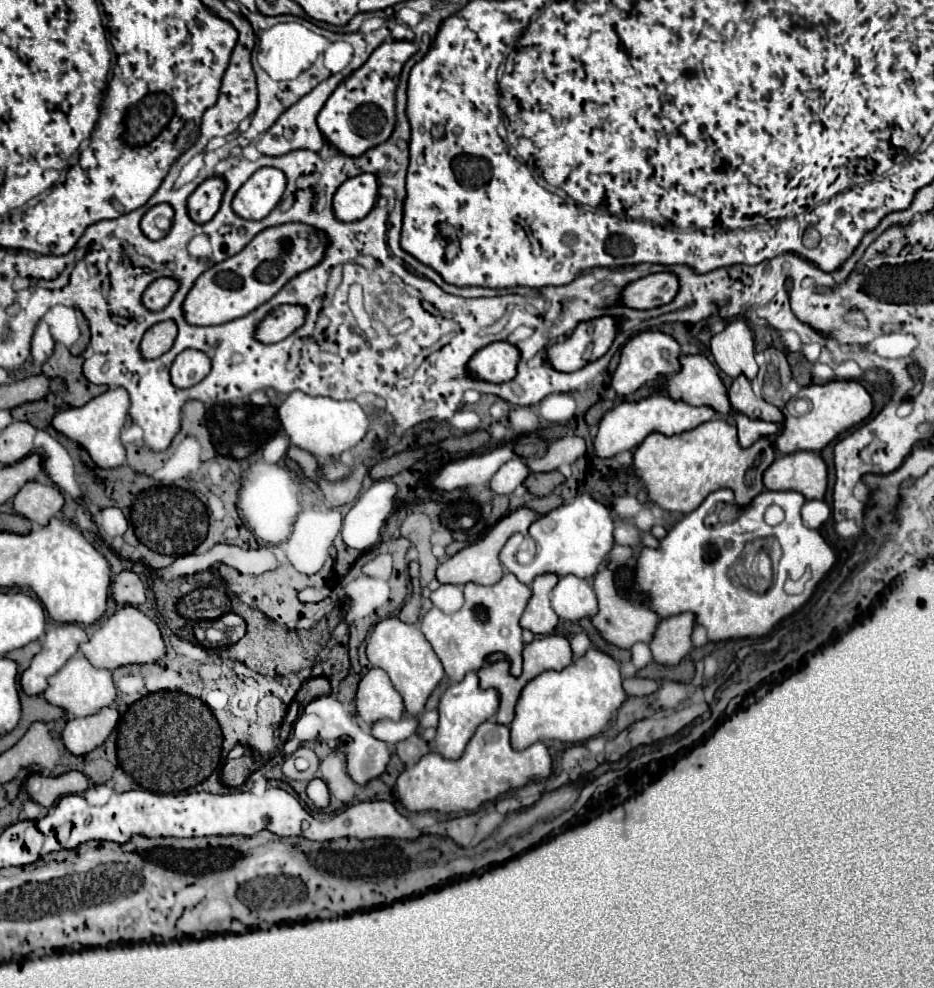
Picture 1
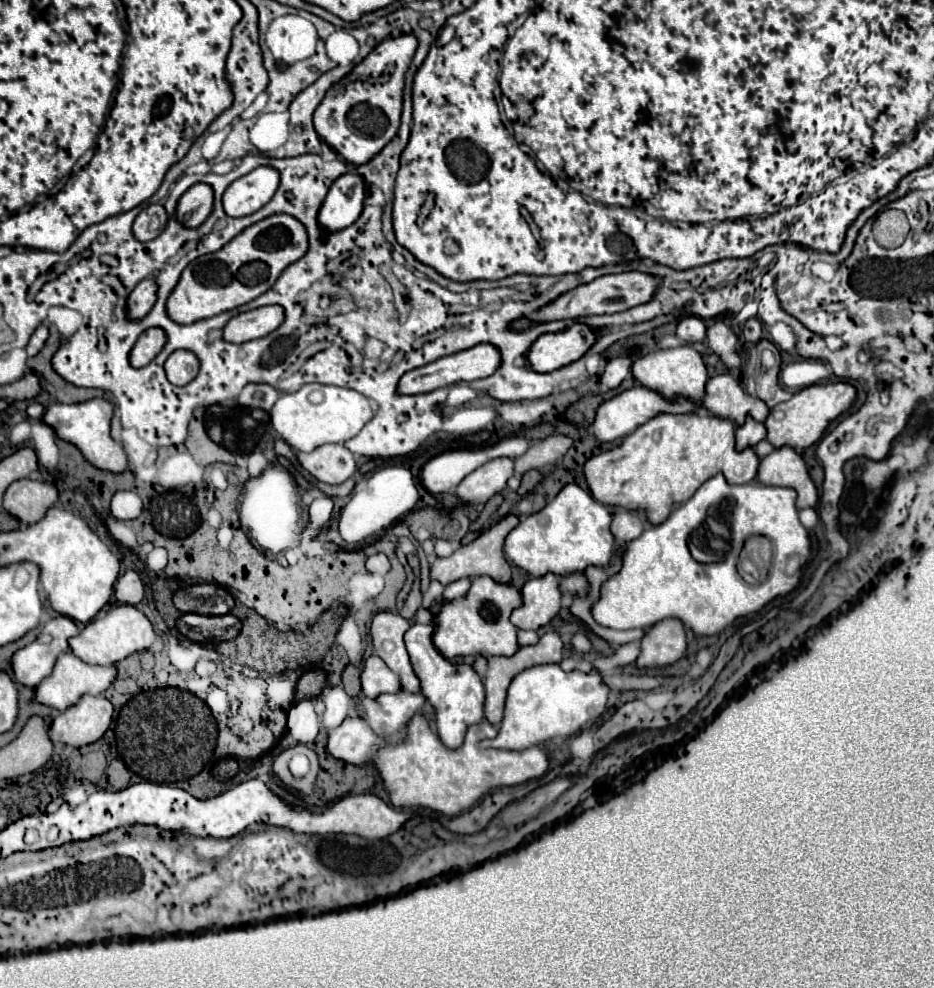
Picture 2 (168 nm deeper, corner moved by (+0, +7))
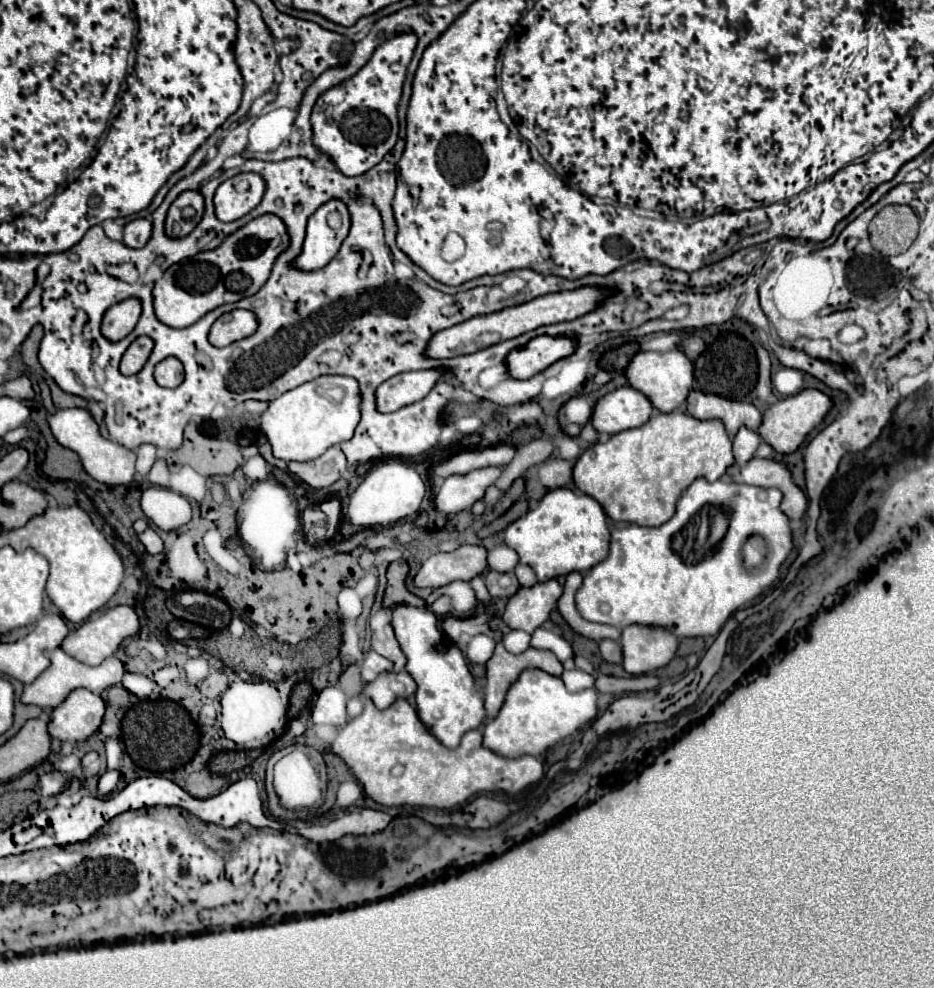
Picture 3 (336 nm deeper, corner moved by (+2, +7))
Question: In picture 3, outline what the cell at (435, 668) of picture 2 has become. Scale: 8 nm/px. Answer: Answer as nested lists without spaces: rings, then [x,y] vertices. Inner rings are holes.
[[[401,605],[393,609],[393,629],[401,651],[407,657],[405,671],[417,683],[415,701],[421,721],[439,743],[443,743],[445,747],[457,747],[463,733],[477,729],[485,721],[483,697],[475,689],[475,681],[465,657],[455,643],[449,643],[445,639],[443,631],[439,629],[439,619],[425,607],[419,609]],[[435,645],[443,645],[441,651],[435,651]]]

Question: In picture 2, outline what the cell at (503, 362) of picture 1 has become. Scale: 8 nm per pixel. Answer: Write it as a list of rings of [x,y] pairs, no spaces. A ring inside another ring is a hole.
[[[477,345],[477,347],[471,347],[467,351],[461,351],[461,353],[455,353],[455,355],[449,355],[449,357],[441,357],[429,365],[423,365],[423,367],[417,367],[417,369],[411,369],[407,371],[401,381],[397,383],[397,393],[401,395],[417,395],[417,393],[429,393],[433,389],[439,389],[439,387],[449,387],[453,383],[461,383],[461,381],[475,381],[475,379],[483,379],[483,377],[489,377],[497,371],[501,363],[501,357],[499,357],[499,351],[493,347],[493,345]]]

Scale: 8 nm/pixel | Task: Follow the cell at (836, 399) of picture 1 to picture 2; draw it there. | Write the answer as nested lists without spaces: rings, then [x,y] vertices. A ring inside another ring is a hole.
[[[825,383],[825,385],[811,385],[795,393],[789,401],[783,401],[775,405],[765,421],[767,427],[767,441],[779,449],[779,447],[791,447],[795,451],[807,449],[813,443],[817,443],[825,431],[825,427],[839,417],[843,411],[851,407],[855,401],[855,387],[849,383]]]

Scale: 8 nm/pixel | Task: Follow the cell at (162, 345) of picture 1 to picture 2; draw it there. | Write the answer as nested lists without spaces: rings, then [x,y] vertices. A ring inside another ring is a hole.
[[[151,327],[151,329],[143,331],[139,335],[137,343],[131,349],[131,355],[129,355],[131,367],[135,367],[135,369],[145,367],[149,361],[155,359],[155,355],[163,349],[163,345],[165,345],[165,333],[163,333],[163,329]]]

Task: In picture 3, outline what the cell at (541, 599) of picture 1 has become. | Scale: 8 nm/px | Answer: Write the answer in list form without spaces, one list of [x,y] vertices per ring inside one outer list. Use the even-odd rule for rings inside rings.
[[[557,579],[535,583],[533,587],[519,587],[519,591],[509,599],[505,607],[503,621],[511,629],[533,633],[549,619],[549,613],[555,609],[561,593],[563,589]]]

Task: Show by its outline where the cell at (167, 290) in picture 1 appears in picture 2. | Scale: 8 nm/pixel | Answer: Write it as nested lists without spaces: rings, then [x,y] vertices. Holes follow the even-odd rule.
[[[153,279],[141,281],[141,283],[131,291],[131,295],[127,297],[127,317],[129,317],[131,321],[143,319],[143,317],[151,311],[153,303],[155,303],[155,291],[157,291],[157,285],[155,285]]]

